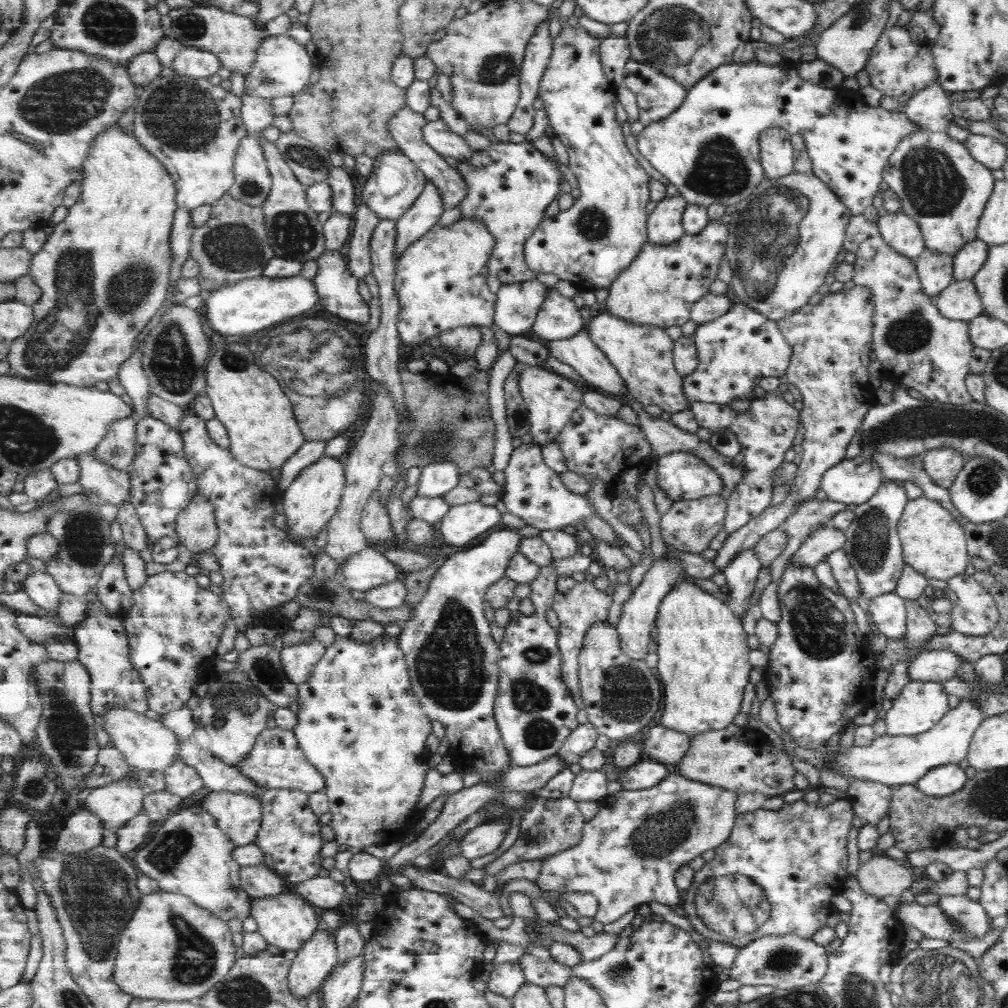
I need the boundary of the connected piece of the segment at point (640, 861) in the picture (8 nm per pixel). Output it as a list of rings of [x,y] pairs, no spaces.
[[[672,771],[668,778],[662,780],[660,784],[646,789],[646,790],[626,790],[617,792],[614,795],[608,795],[606,799],[598,802],[600,809],[599,814],[591,821],[587,822],[585,827],[584,841],[575,848],[566,852],[560,852],[555,856],[549,857],[543,862],[543,872],[541,878],[538,880],[538,887],[540,890],[556,891],[562,894],[566,893],[583,893],[592,894],[600,901],[600,910],[595,917],[595,920],[605,924],[612,924],[616,920],[620,920],[624,914],[637,910],[642,904],[650,904],[651,902],[660,902],[667,904],[670,907],[682,906],[683,897],[682,889],[677,885],[677,877],[680,870],[684,866],[689,866],[694,858],[702,857],[702,852],[706,850],[718,849],[730,837],[735,828],[735,821],[738,819],[738,812],[736,812],[735,804],[738,802],[738,794],[732,792],[730,789],[720,788],[720,786],[706,784],[703,781],[696,781],[684,776],[682,773]]]

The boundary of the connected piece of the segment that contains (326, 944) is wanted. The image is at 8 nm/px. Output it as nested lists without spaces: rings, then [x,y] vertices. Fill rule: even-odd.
[[[323,927],[298,952],[291,970],[291,988],[296,996],[310,998],[314,992],[321,994],[322,986],[340,964],[336,939]]]

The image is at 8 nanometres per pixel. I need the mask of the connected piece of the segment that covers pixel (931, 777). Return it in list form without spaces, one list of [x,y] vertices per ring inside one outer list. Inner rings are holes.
[[[943,764],[928,770],[916,781],[915,786],[926,796],[942,798],[962,790],[967,780],[966,773],[960,766]]]

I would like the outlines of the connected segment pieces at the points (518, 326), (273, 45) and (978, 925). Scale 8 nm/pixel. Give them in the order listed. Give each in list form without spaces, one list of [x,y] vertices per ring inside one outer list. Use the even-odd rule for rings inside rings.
[[[538,279],[503,283],[498,291],[495,324],[511,336],[532,333],[550,288]]]
[[[288,33],[274,36],[270,35],[260,46],[259,59],[256,66],[246,77],[246,91],[252,96],[264,98],[278,98],[279,96],[292,96],[296,98],[301,92],[310,89],[314,76],[314,58],[306,50],[306,45],[300,44]]]
[[[966,894],[961,896],[940,895],[938,905],[960,927],[960,934],[966,937],[980,937],[994,923],[994,920],[986,916],[980,903],[968,898]]]

